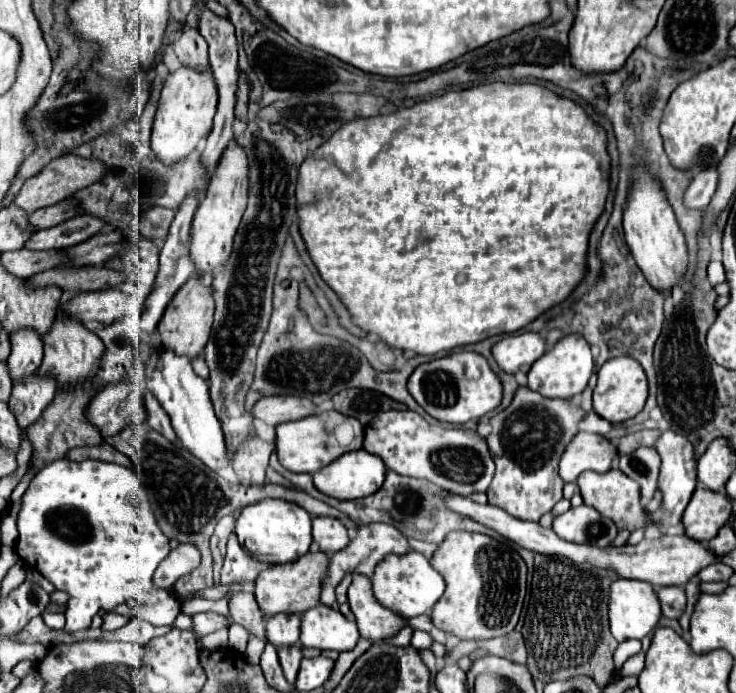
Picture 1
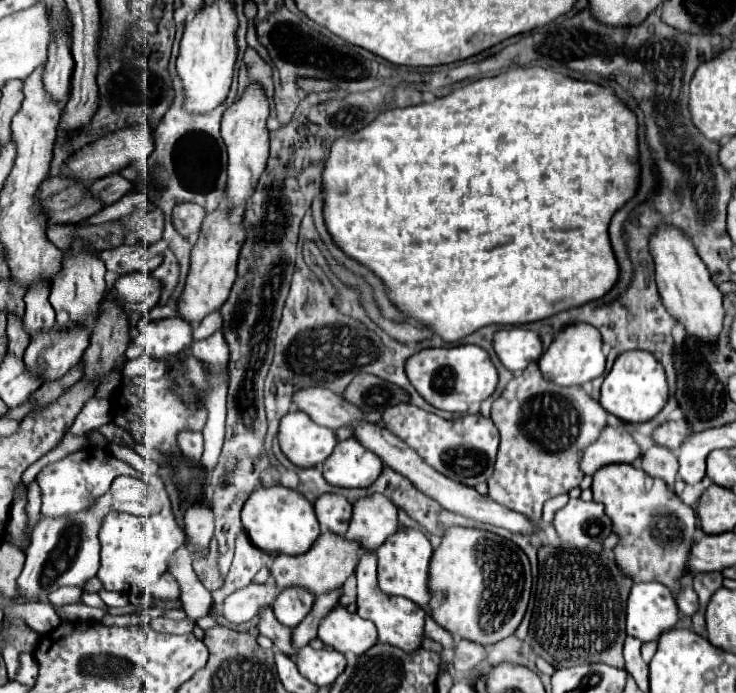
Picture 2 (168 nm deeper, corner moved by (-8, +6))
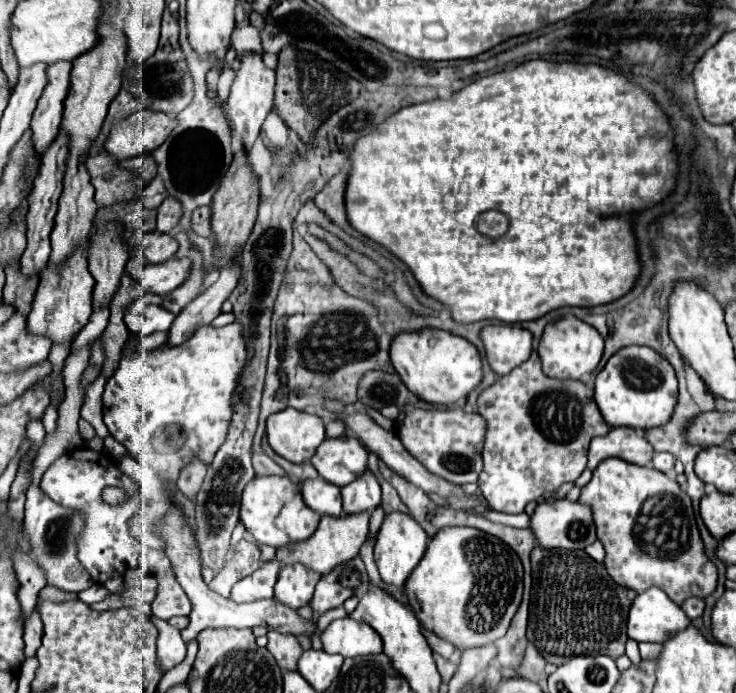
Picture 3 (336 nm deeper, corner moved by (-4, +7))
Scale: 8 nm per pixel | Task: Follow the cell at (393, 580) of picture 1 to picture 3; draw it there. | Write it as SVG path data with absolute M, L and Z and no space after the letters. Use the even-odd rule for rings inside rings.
M393 512L393 514L385 516L385 522L383 522L383 526L377 534L377 540L375 540L375 564L379 568L381 580L395 588L403 588L407 578L411 576L415 566L423 558L427 544L429 544L429 536L409 514Z

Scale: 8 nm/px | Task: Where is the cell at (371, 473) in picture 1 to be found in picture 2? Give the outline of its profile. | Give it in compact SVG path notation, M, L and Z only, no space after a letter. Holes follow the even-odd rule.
M355 439L339 441L329 461L323 461L323 477L335 487L369 487L381 469L381 459Z

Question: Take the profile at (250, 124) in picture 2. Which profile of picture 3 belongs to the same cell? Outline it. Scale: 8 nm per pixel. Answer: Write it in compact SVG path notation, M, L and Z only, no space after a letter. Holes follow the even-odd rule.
M247 54L241 58L241 66L231 84L231 94L227 98L225 118L229 122L231 134L239 140L239 146L249 152L261 132L261 124L267 112L273 108L273 92L275 92L275 72L263 64L261 54Z

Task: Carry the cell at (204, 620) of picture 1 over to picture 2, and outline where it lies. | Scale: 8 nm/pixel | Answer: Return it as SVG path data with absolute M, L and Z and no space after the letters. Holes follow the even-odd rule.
M273 581L249 583L247 587L231 593L223 603L223 615L229 623L245 623L253 619L261 609L271 607L279 589Z

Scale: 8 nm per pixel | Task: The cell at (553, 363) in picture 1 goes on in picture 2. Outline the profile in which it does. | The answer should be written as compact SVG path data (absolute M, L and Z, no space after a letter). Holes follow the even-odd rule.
M571 323L555 335L553 343L549 345L549 349L541 355L541 361L537 361L537 363L539 363L543 377L561 385L561 387L583 385L587 381L597 379L605 371L605 355L601 351L601 345L603 345L601 333L593 325Z

